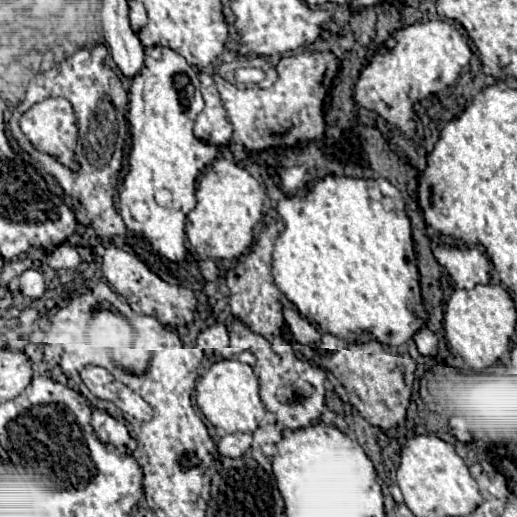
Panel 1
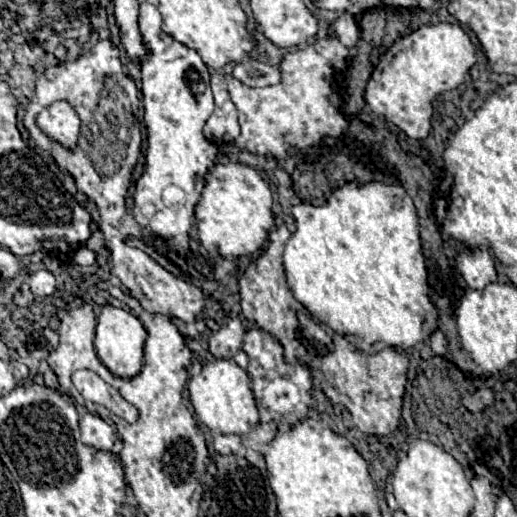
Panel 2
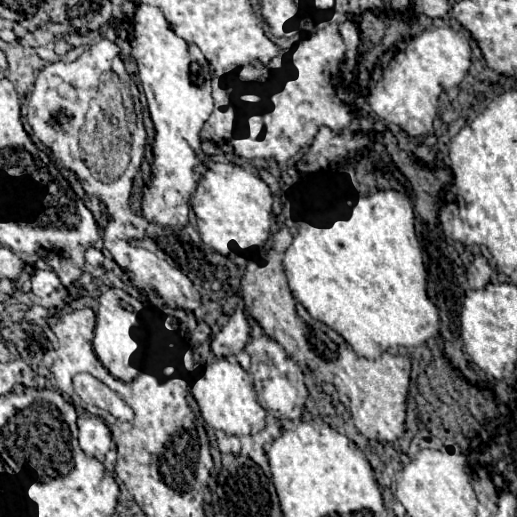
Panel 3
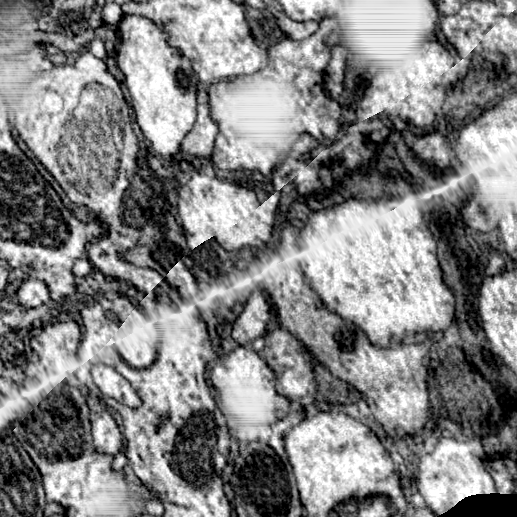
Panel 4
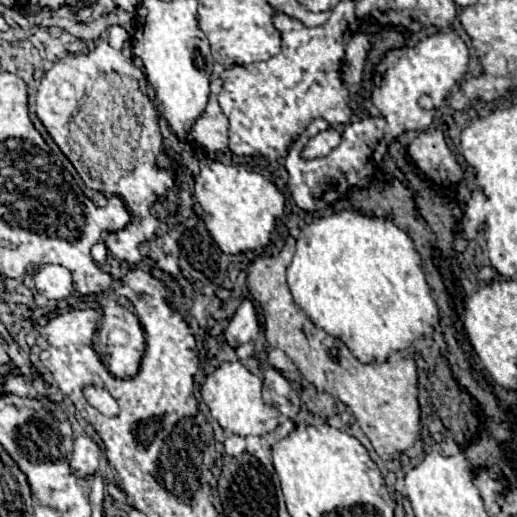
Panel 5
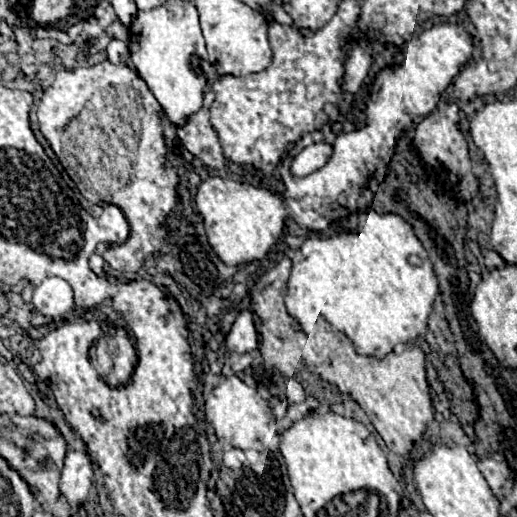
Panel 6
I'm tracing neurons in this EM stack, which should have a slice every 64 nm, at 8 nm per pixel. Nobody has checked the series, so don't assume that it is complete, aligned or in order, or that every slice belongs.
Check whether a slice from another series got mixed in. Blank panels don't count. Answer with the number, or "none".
none

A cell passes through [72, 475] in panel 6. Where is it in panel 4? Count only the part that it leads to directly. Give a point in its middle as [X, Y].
[106, 437]

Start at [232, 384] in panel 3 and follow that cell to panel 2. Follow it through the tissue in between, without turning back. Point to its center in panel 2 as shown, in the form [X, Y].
[222, 394]

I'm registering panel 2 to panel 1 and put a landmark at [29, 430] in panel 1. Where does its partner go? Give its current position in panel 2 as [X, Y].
[19, 430]

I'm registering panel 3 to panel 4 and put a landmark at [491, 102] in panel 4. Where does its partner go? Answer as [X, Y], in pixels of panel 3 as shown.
[488, 107]

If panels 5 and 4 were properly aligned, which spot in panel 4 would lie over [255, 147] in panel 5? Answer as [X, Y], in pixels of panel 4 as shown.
[240, 159]

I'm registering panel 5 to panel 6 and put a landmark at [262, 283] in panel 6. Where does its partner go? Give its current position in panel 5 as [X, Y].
[266, 270]

